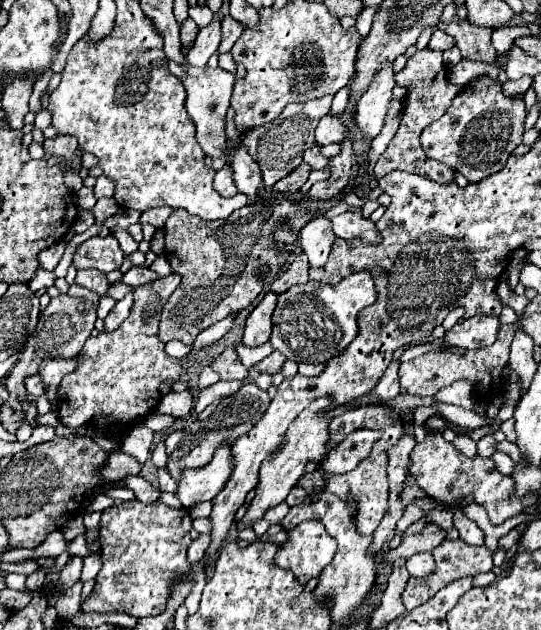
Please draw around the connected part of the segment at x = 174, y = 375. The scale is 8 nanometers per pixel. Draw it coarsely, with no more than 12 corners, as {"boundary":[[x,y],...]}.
{"boundary":[[172,273],[134,289],[58,387],[62,425],[109,431],[156,409],[180,359],[158,337]]}

